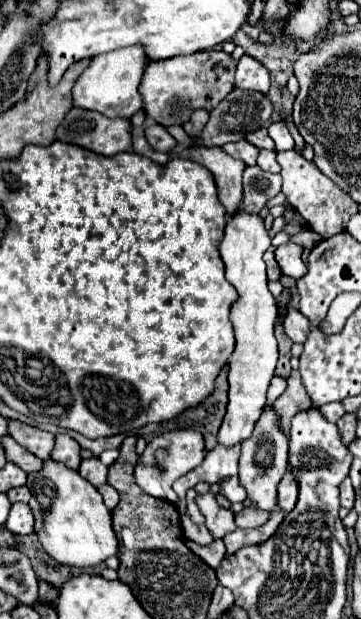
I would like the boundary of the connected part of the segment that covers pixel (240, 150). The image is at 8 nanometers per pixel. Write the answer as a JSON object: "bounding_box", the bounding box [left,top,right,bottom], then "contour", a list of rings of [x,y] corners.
{"bounding_box":[222,140,258,166],"contour":[[[246,140],[242,142],[228,142],[226,146],[222,146],[222,150],[238,160],[244,160],[248,166],[256,164],[256,156],[258,156],[258,148]]]}

